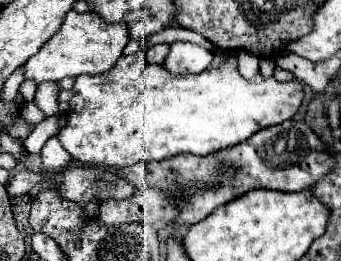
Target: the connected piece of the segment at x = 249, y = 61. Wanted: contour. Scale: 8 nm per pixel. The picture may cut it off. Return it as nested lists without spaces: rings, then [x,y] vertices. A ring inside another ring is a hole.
[[[238,52],[238,56],[240,56],[240,74],[244,78],[254,78],[258,74],[258,58],[242,52]]]

